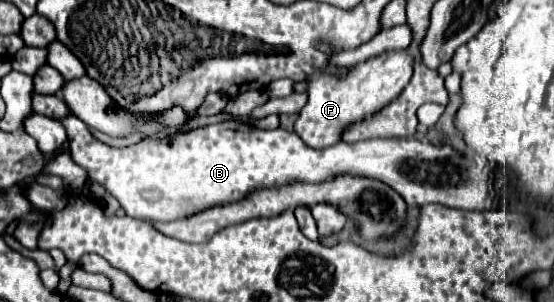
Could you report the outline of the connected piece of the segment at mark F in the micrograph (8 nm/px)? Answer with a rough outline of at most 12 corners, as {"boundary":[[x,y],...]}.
{"boundary":[[388,51],[310,81],[294,131],[330,147],[400,97],[412,57]]}

